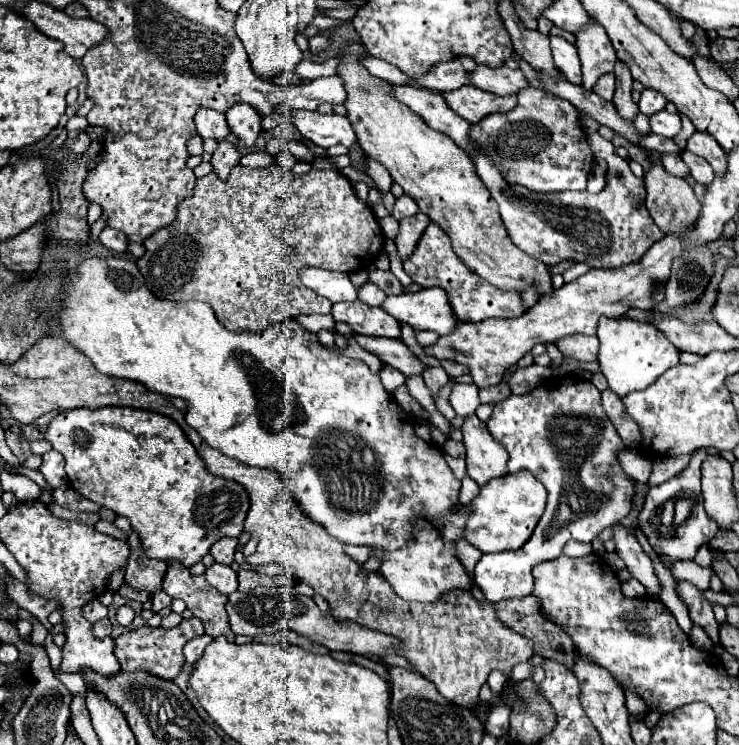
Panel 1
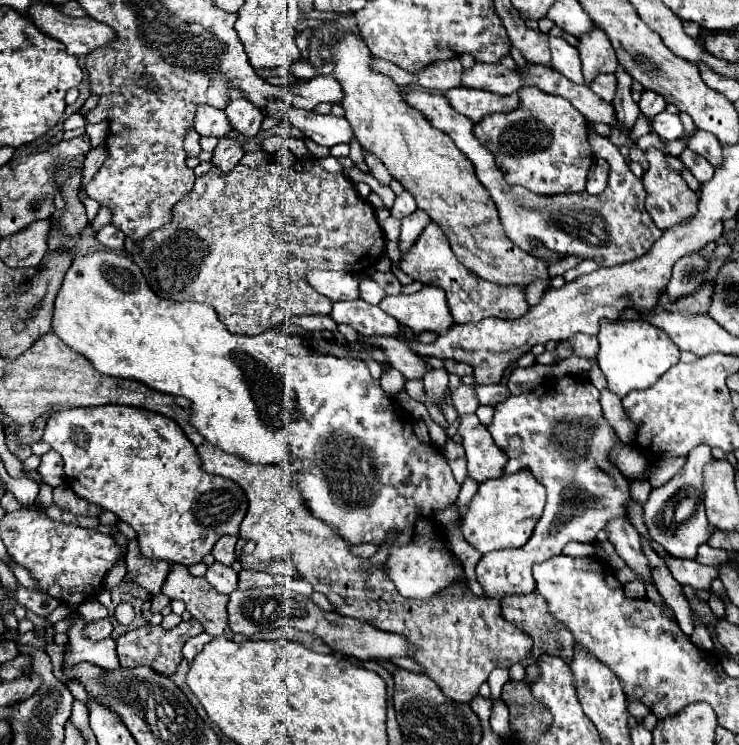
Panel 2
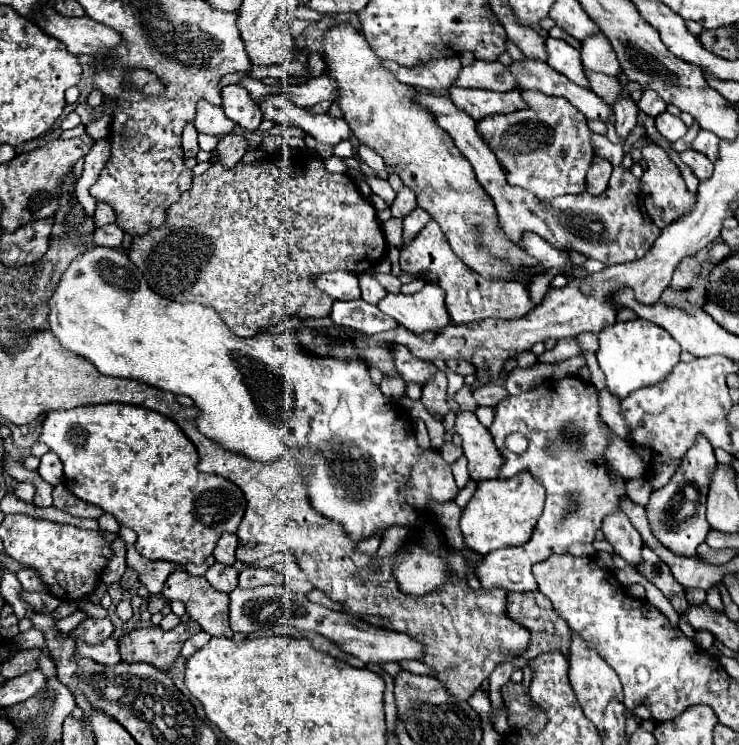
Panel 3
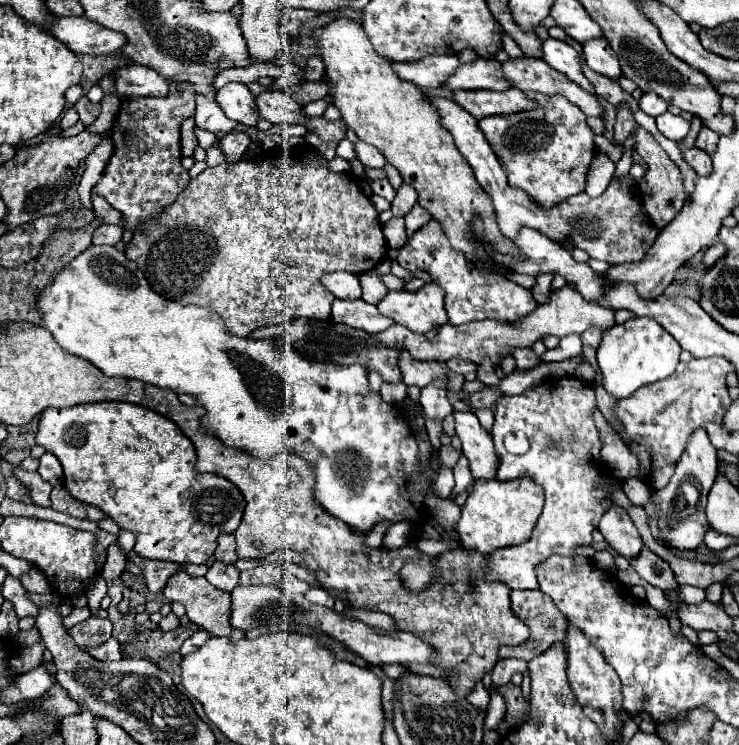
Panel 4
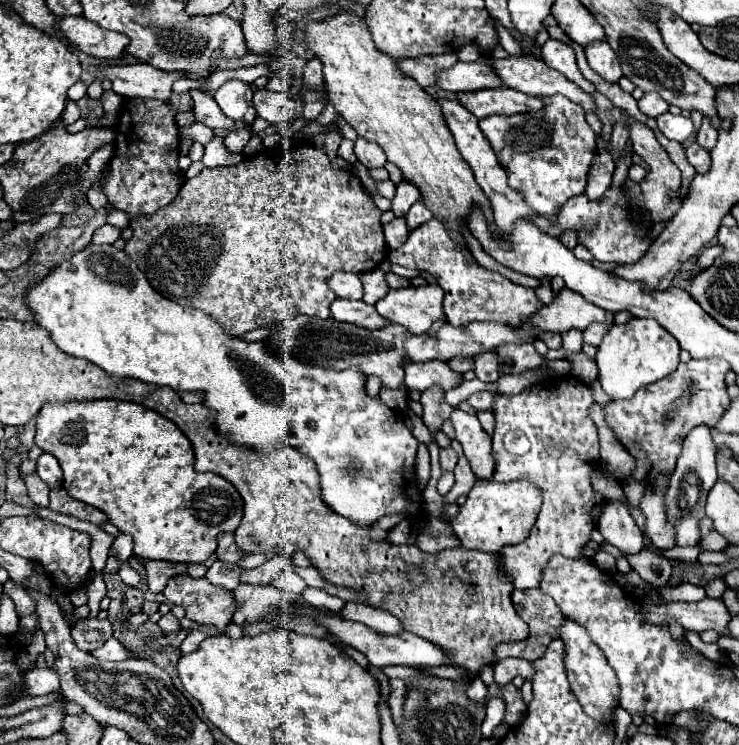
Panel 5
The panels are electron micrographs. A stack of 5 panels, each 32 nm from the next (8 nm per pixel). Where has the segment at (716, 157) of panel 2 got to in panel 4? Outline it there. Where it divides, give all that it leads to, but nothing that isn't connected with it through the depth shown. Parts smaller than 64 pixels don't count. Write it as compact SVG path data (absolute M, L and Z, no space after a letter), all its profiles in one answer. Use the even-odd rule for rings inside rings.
M702 128L700 134L698 134L698 138L696 138L696 142L694 142L696 148L704 150L710 156L716 152L716 144L718 144L718 134L712 132L712 130L708 130L708 128Z

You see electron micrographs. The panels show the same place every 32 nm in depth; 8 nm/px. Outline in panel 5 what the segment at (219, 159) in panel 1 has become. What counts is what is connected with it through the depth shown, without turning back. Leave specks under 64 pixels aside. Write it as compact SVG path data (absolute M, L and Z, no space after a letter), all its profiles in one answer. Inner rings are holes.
M242 128L242 130L230 130L226 136L224 136L224 146L226 146L226 150L228 152L232 152L232 154L242 154L242 150L244 150L244 146L248 144L248 140L250 140L250 130L248 128Z

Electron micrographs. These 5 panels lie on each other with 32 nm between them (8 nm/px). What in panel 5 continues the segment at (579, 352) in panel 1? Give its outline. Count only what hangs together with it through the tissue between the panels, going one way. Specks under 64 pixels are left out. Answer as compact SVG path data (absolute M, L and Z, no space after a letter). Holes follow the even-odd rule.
M590 324L586 330L584 330L584 344L592 344L592 346L598 346L604 338L604 334L608 332L608 326L604 324Z

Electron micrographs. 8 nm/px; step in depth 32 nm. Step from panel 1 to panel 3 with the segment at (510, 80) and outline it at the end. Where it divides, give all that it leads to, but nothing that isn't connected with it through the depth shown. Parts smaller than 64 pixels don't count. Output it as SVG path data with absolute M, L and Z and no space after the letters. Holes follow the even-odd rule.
M476 60L472 66L464 66L454 86L482 88L492 92L510 92L518 88L512 74L508 74L508 68L504 68L500 62L482 62L482 60Z

